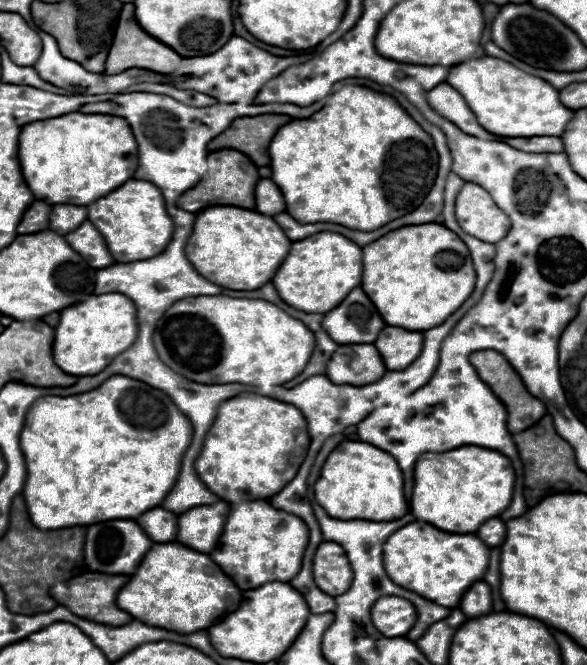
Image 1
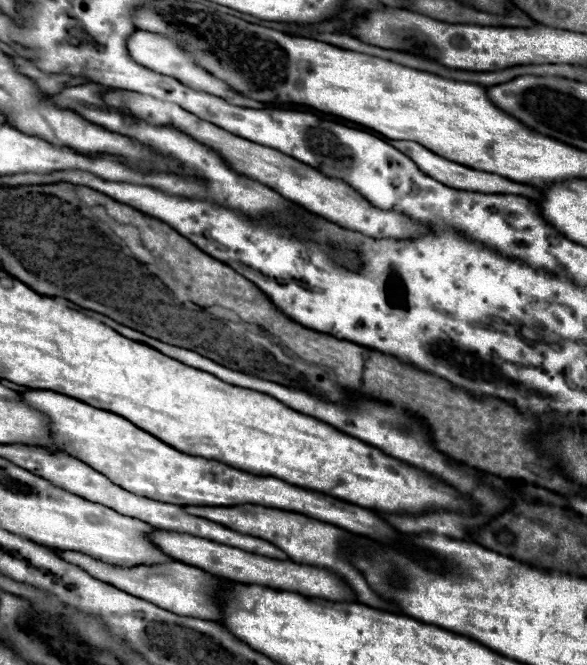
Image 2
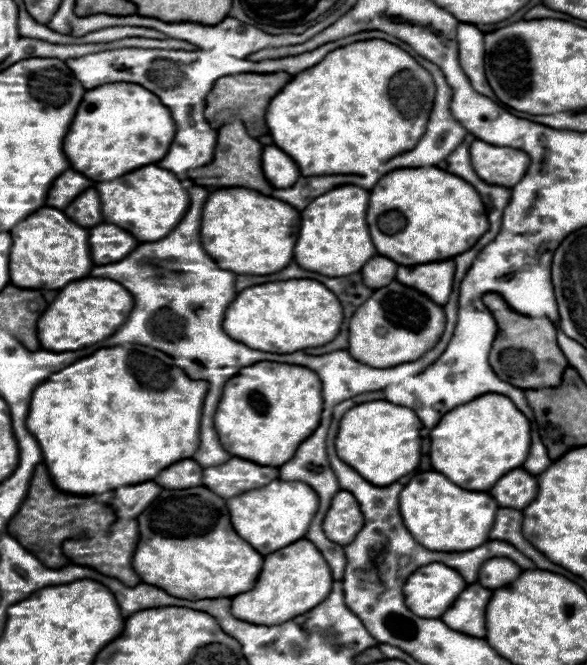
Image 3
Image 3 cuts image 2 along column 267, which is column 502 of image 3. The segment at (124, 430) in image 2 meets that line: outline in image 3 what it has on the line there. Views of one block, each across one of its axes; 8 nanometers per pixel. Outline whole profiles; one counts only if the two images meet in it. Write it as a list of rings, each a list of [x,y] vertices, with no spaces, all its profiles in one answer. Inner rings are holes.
[[[516,468],[490,490],[490,496],[498,500],[498,506],[506,508],[520,508],[524,510],[538,492],[538,482],[536,476],[528,474],[524,468]]]

